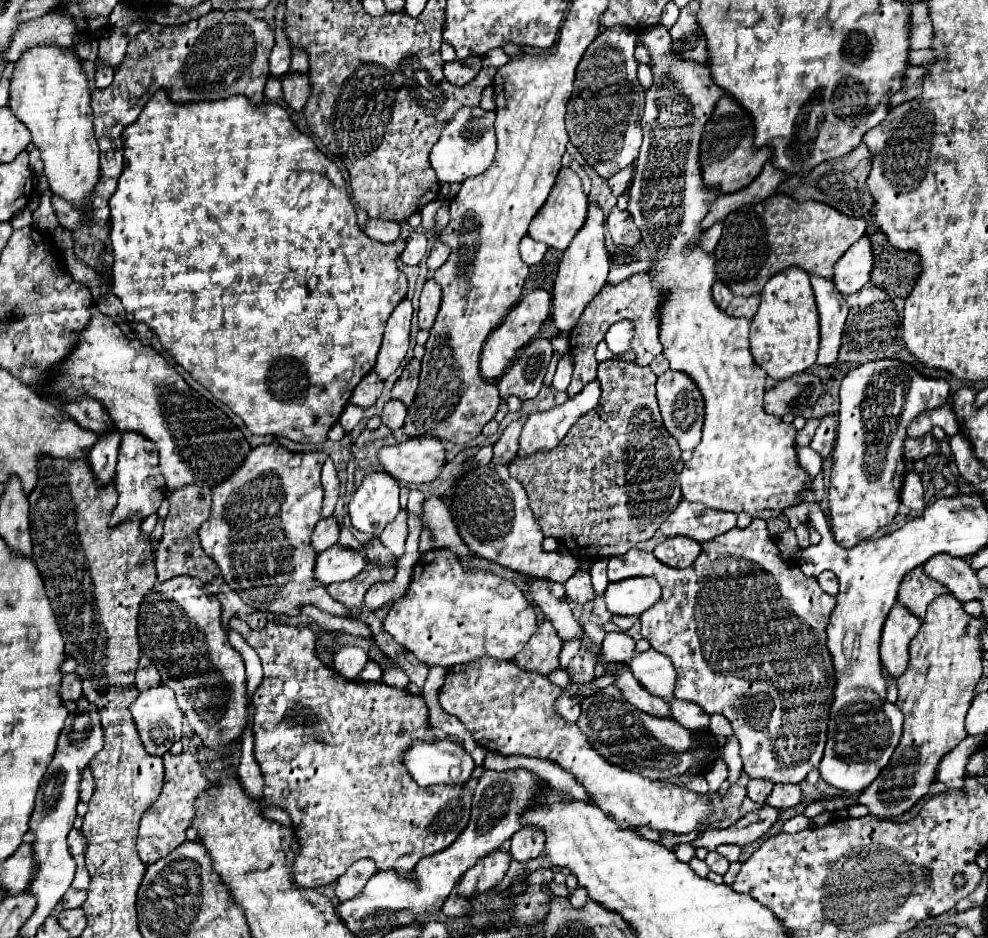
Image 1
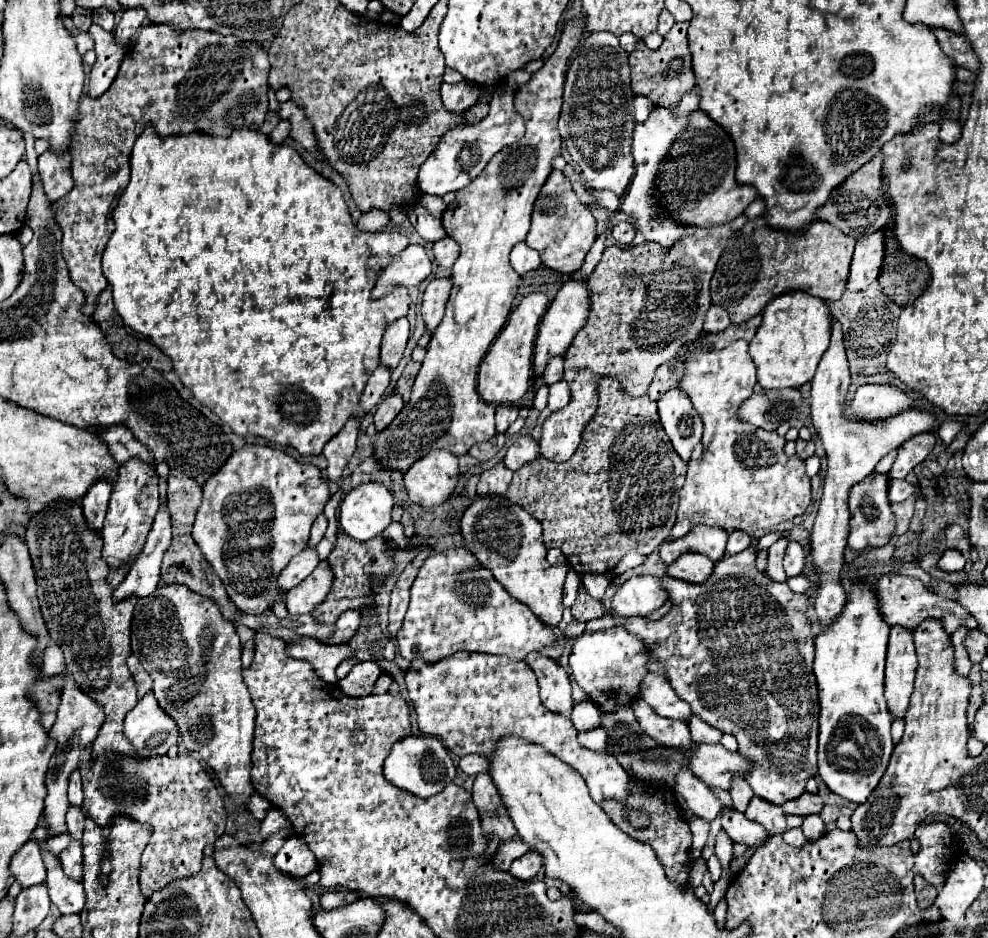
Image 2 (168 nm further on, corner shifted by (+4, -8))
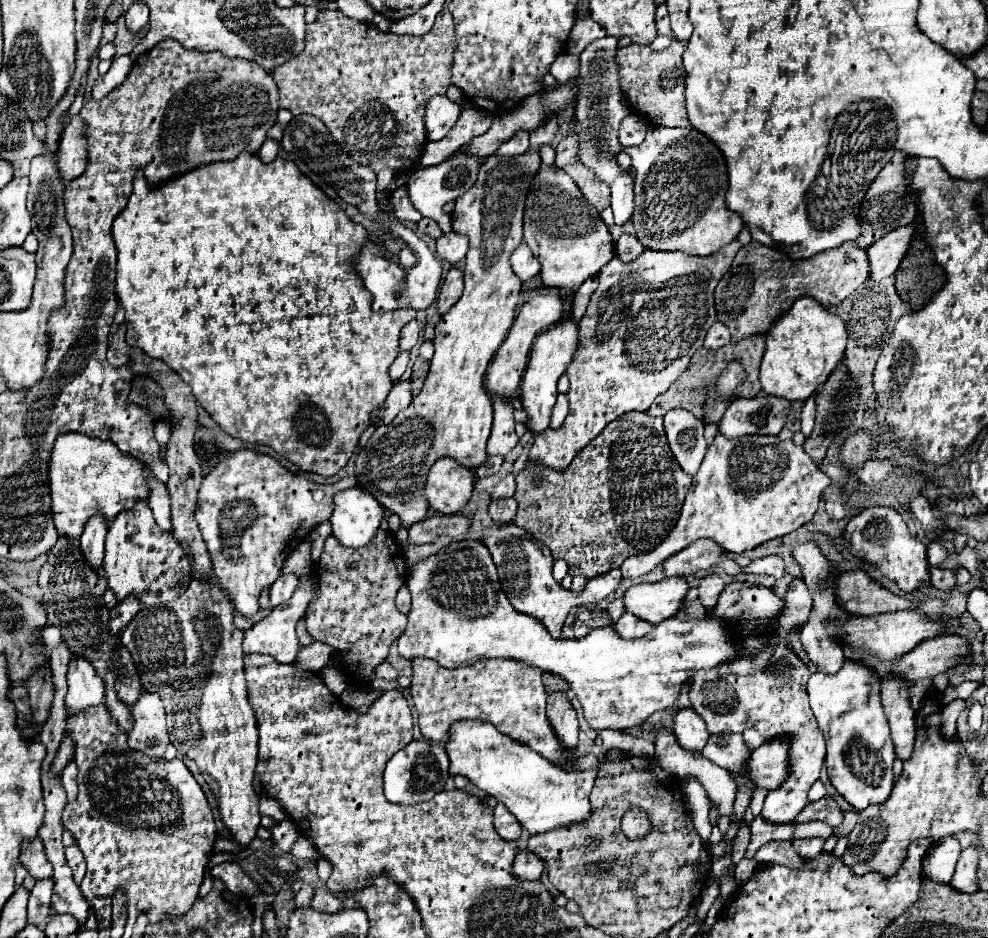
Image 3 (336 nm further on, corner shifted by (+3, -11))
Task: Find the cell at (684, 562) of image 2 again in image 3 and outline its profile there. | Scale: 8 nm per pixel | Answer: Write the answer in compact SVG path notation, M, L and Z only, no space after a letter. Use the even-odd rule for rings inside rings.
M706 575L698 587L698 599L706 611L712 611L718 603L718 595L724 591L724 581L718 575Z

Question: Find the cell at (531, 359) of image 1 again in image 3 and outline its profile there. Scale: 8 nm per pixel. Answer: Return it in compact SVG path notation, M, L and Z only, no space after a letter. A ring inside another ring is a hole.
M492 397L493 425L492 435L488 439L488 455L506 457L518 443L518 435L514 433L514 407L502 397Z

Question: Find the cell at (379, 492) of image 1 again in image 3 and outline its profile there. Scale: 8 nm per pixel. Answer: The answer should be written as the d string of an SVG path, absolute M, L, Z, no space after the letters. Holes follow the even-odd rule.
M358 487L344 489L334 495L334 511L330 517L332 535L344 547L364 547L384 519L378 501Z

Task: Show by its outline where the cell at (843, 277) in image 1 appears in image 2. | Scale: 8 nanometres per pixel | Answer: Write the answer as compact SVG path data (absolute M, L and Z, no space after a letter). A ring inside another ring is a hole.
M873 232L859 238L853 252L845 290L851 292L865 290L877 278L881 262L883 262L883 232Z

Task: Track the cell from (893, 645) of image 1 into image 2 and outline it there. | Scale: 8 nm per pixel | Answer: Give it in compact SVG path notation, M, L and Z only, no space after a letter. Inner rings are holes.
M891 626L887 644L885 666L885 698L891 716L903 718L913 692L913 680L917 670L917 656L913 646L913 632L901 626Z

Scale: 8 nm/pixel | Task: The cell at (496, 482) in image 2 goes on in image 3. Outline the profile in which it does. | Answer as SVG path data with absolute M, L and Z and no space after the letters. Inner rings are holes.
M504 499L504 501L492 501L490 503L490 517L494 519L496 525L514 523L514 515L516 515L516 501L514 499Z

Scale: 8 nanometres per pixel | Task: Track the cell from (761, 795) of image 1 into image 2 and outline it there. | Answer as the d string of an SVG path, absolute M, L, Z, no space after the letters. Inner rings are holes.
M757 796L751 798L745 816L749 820L759 822L769 834L783 834L789 828L797 828L803 824L803 816L789 816L785 812L781 812L779 806L769 804L767 800L759 800Z

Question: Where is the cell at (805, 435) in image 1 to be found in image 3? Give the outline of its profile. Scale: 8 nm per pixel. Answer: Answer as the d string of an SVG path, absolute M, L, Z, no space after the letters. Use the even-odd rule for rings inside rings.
M840 363L836 367L836 371L828 377L828 381L818 387L816 393L816 407L818 407L818 415L816 415L816 425L814 431L810 433L810 437L806 437L804 441L804 451L812 457L812 461L816 465L822 465L824 457L826 457L826 449L832 445L832 441L854 423L854 413L856 413L856 385L852 381L850 369L846 363Z

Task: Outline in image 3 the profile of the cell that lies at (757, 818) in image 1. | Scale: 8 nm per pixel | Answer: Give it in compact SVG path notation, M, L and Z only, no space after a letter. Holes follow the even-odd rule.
M743 858L735 868L735 877L740 884L746 883L756 869L758 863L755 859Z

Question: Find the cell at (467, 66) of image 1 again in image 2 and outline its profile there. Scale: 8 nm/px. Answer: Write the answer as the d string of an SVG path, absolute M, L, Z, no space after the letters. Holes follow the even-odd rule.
M461 80L457 84L447 84L447 82L441 84L443 106L453 112L463 112L471 108L477 102L477 96L479 96L479 86L469 84L467 80Z

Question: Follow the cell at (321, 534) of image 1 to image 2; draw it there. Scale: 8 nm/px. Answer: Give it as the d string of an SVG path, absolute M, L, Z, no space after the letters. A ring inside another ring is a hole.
M305 548L303 552L299 552L297 556L291 558L291 562L287 564L285 572L281 572L279 576L279 588L281 590L291 590L293 586L297 586L303 578L307 578L315 566L319 564L319 556L315 548Z

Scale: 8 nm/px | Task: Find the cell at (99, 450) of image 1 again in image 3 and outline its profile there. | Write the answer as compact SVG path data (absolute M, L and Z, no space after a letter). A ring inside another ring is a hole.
M94 515L82 533L82 553L86 555L86 563L94 569L102 567L104 561L104 537L106 537L108 523L102 519L102 515Z

